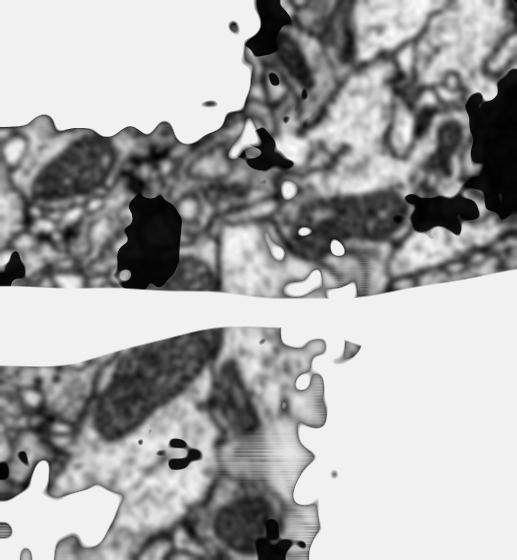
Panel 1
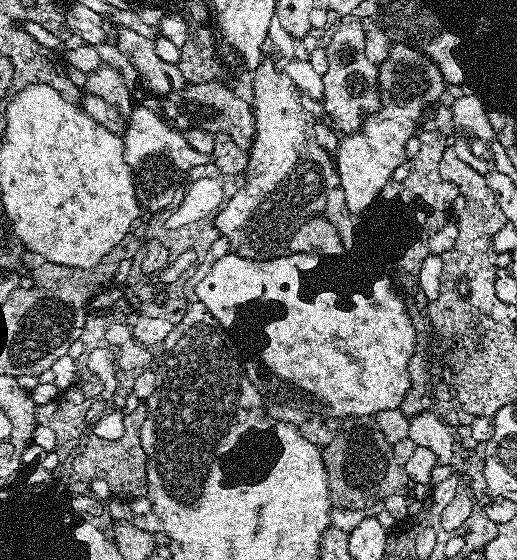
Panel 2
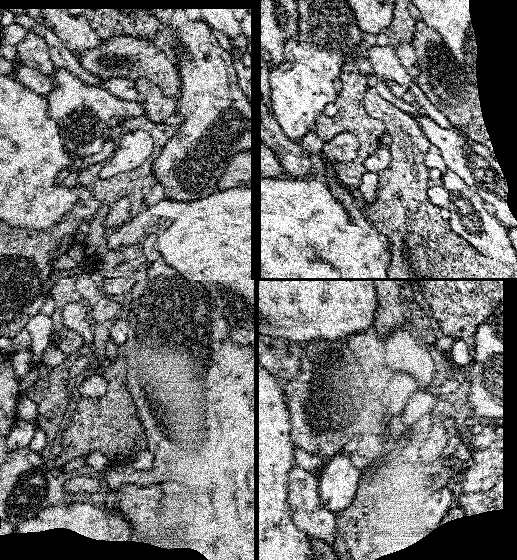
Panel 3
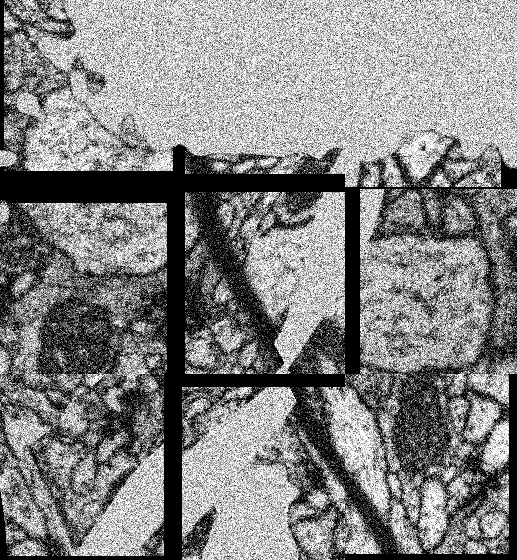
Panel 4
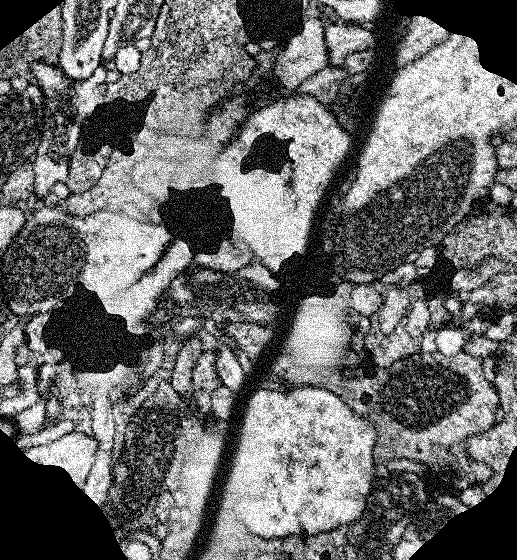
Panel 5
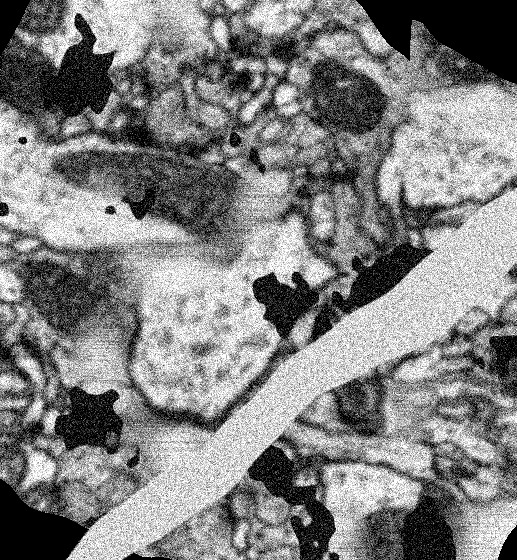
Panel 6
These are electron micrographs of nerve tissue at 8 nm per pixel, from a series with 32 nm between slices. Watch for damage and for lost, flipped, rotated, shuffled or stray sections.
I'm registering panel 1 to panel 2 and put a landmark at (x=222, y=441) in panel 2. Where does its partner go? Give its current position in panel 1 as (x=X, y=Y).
(x=161, y=406)

